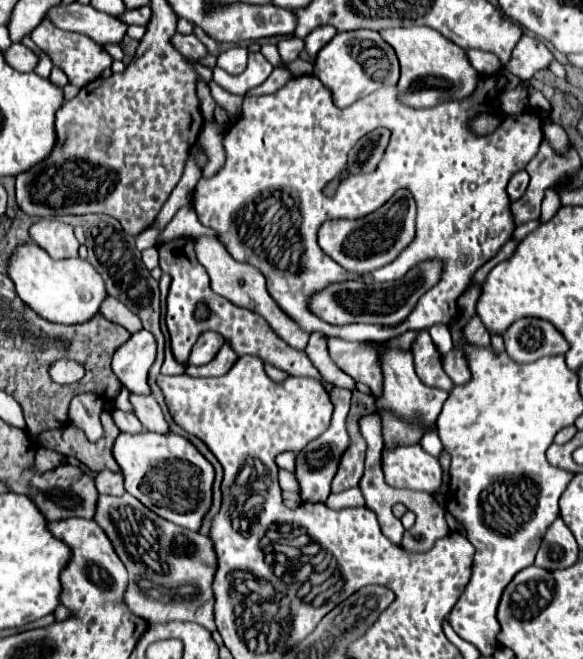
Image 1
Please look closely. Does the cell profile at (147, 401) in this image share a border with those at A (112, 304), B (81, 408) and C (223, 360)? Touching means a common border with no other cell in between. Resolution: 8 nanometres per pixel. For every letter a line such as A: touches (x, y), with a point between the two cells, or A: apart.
A: apart
B: apart
C: apart

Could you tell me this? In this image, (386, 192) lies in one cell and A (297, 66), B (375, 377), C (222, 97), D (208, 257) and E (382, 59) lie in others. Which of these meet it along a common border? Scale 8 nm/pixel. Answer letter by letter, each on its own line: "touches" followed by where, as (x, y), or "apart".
A: touches (303, 74)
B: touches (352, 341)
C: touches (240, 108)
D: touches (266, 285)
E: touches (355, 100)

